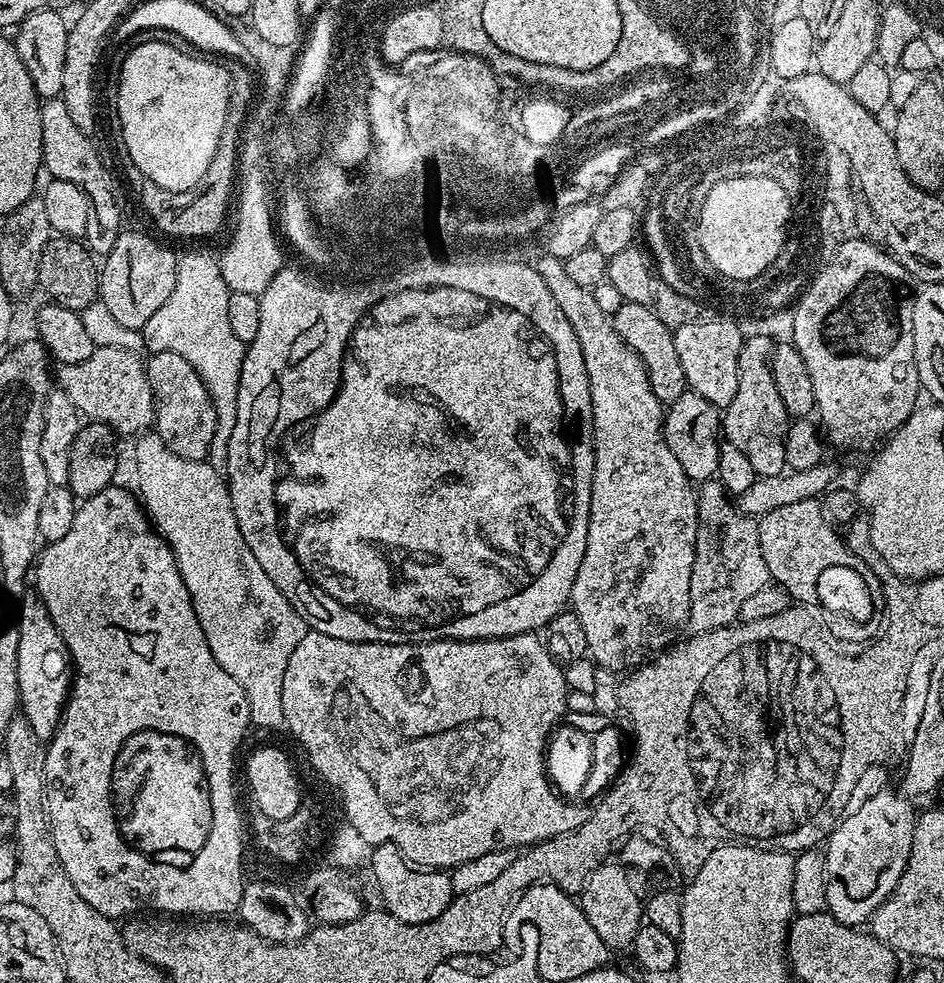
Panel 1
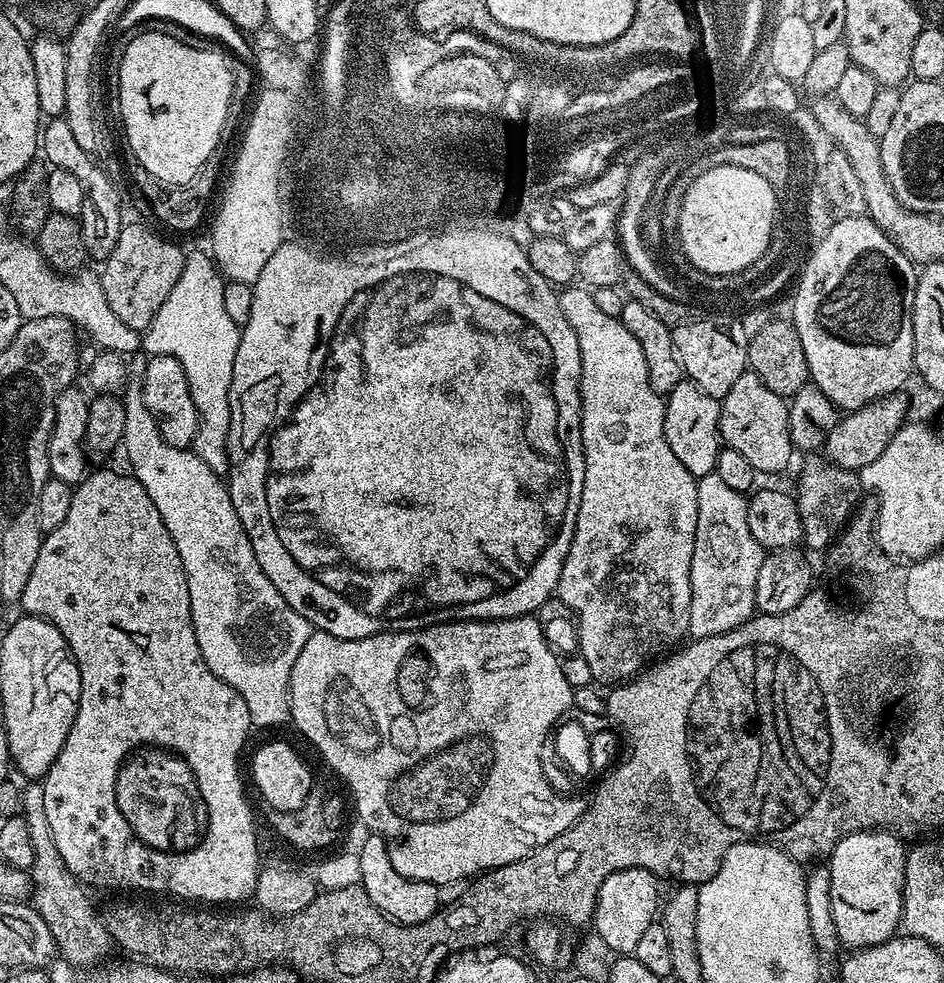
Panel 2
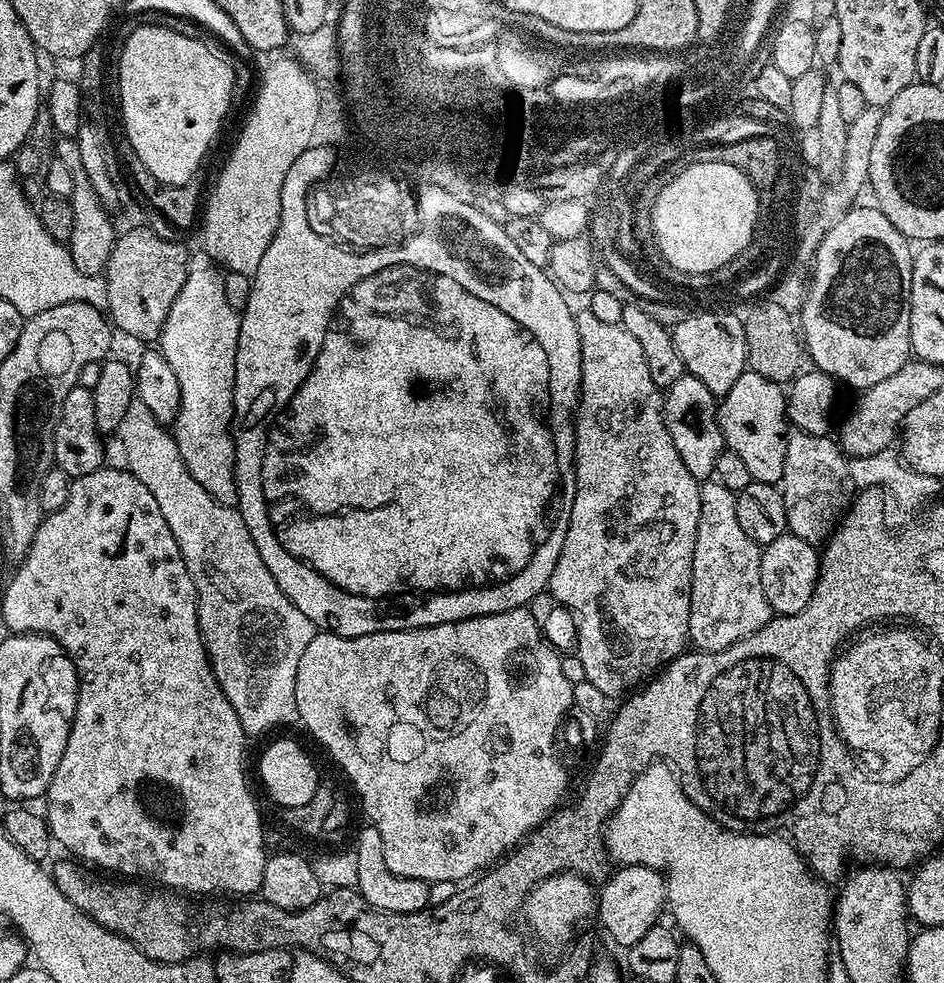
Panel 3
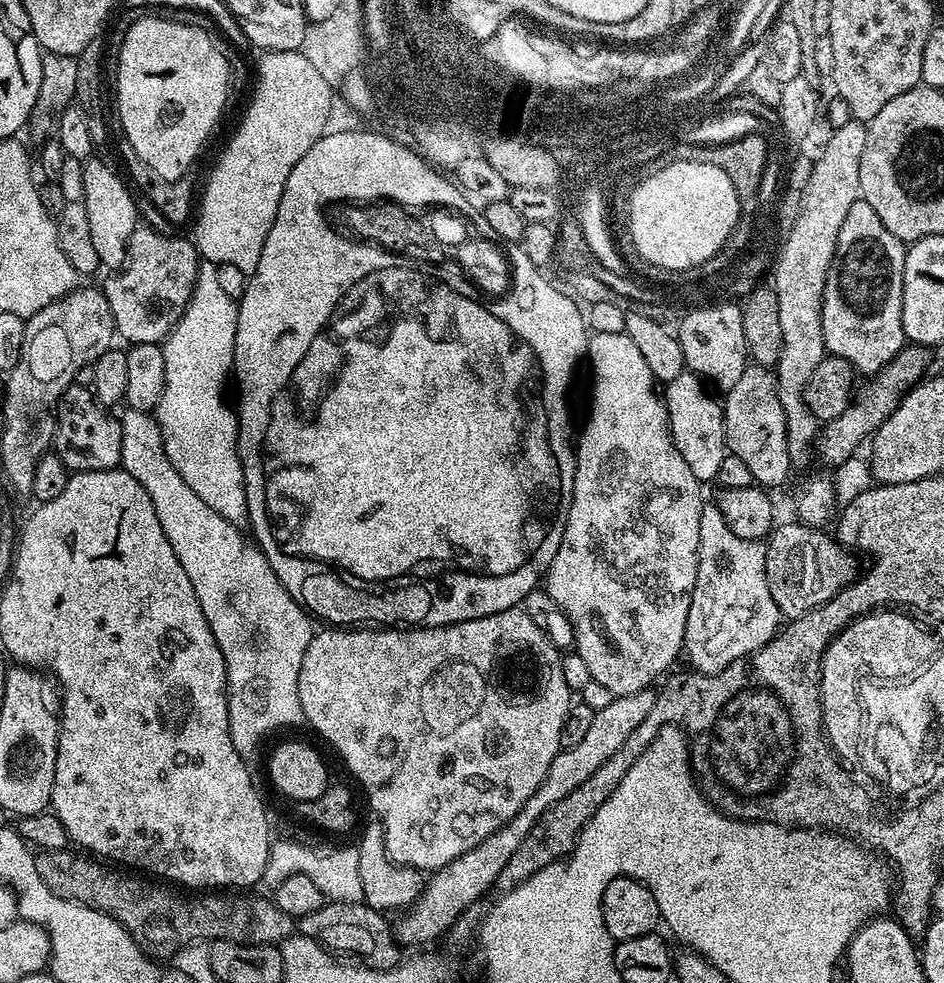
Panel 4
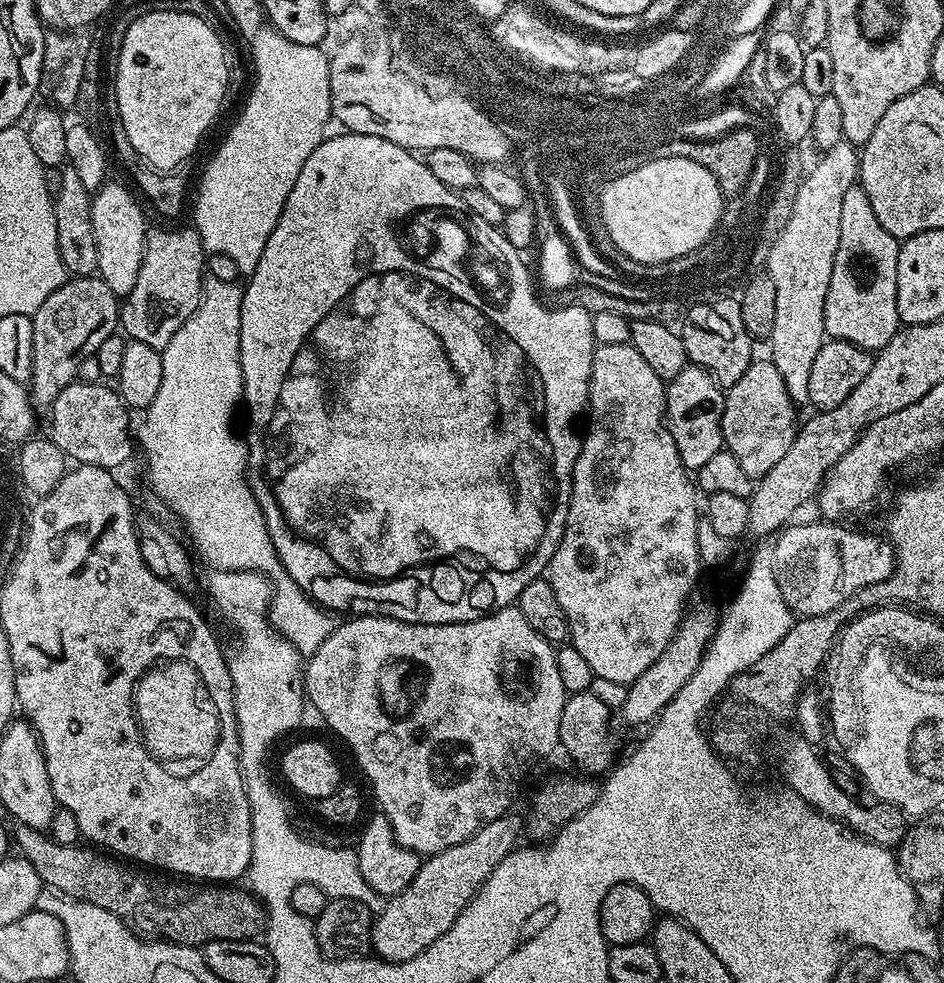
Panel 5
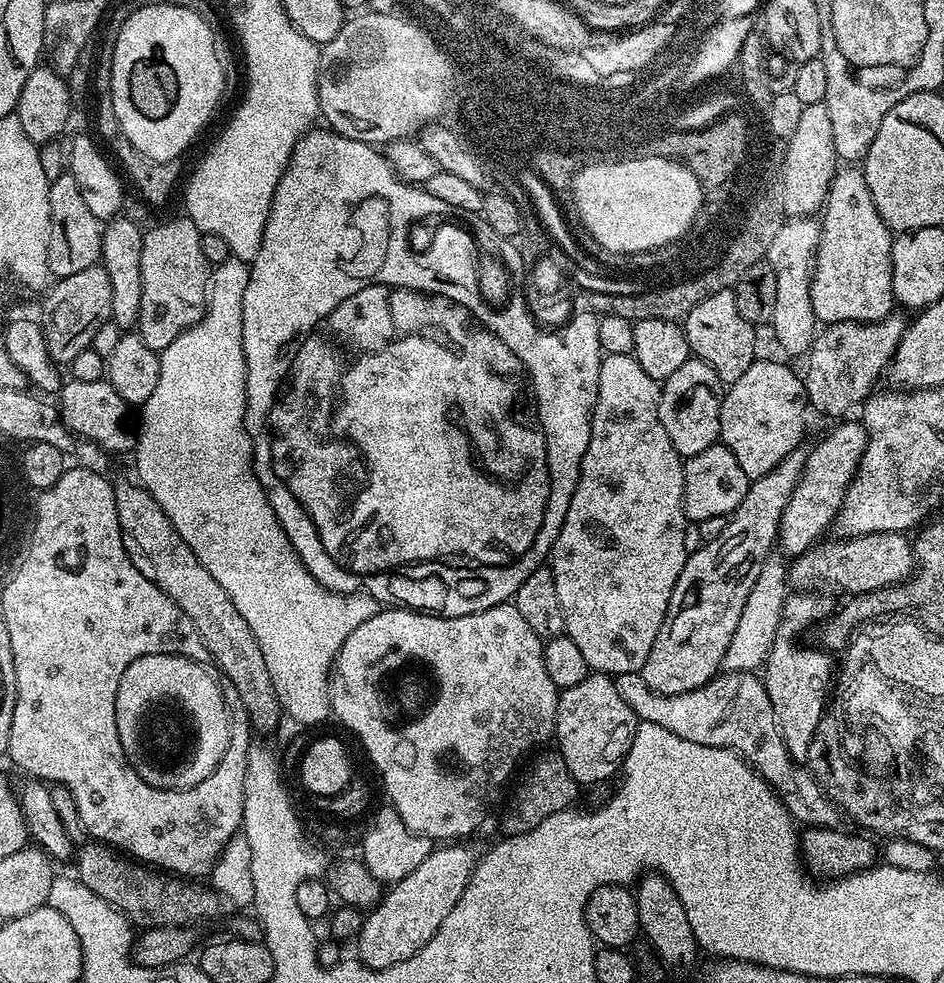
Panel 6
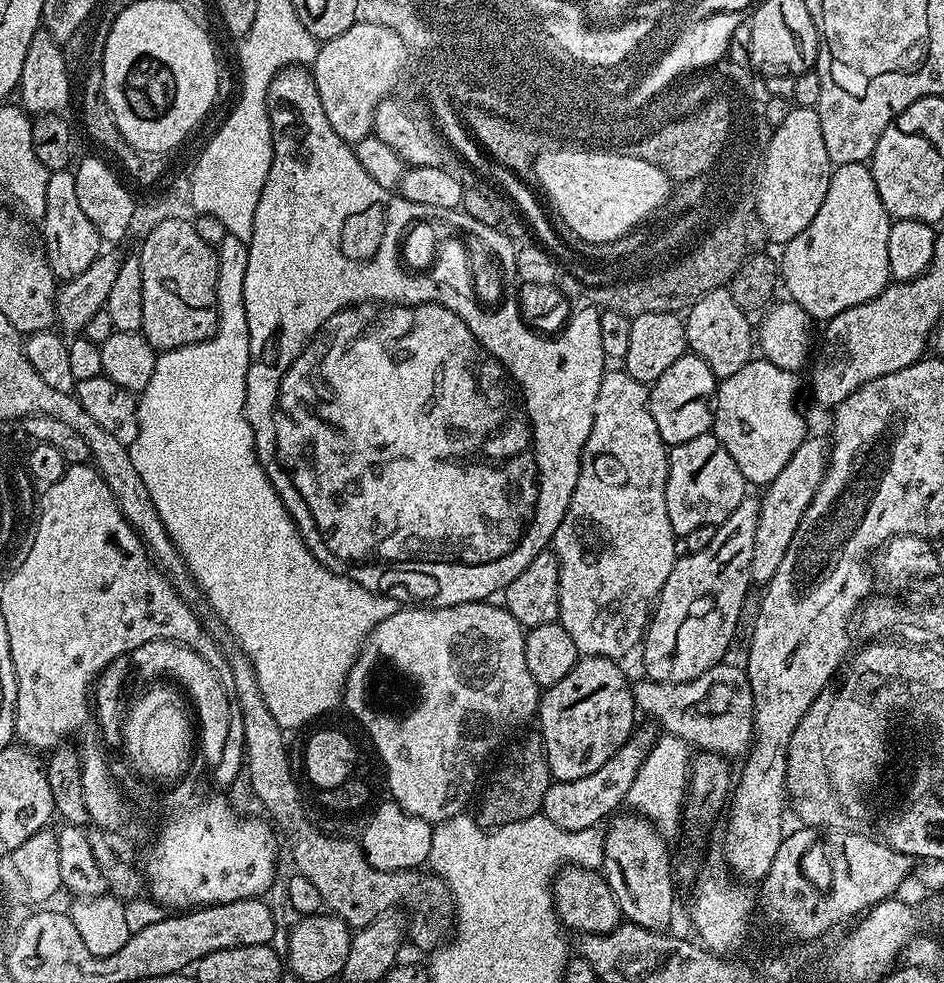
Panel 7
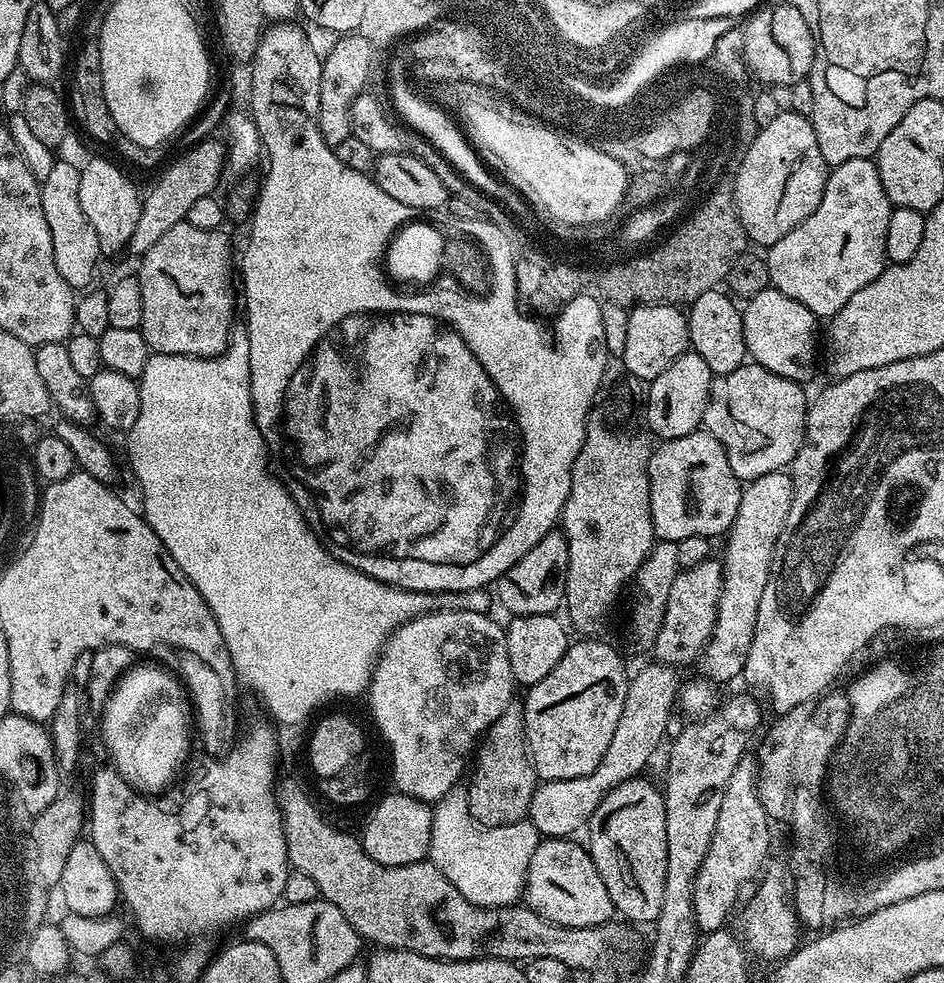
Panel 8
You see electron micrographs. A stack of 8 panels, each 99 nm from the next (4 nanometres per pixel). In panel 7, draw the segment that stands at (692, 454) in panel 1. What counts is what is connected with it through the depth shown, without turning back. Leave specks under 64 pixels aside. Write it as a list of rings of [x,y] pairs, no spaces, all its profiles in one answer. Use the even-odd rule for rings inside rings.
[[[686,354],[673,362],[662,378],[658,378],[648,390],[650,414],[654,414],[654,426],[658,426],[658,434],[662,434],[662,442],[666,445],[690,442],[690,438],[698,438],[702,434],[712,432],[714,401],[718,381],[715,374],[702,362],[702,358]]]

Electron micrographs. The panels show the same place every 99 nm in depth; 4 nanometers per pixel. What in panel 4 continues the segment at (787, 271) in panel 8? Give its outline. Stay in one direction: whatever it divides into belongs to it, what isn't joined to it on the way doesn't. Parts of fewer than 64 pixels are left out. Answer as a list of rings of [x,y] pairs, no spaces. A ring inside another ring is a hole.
[[[859,199],[850,206],[842,230],[838,230],[836,257],[826,278],[822,298],[822,338],[827,355],[846,358],[857,373],[875,374],[903,348],[902,278],[905,241],[894,238],[870,202]]]

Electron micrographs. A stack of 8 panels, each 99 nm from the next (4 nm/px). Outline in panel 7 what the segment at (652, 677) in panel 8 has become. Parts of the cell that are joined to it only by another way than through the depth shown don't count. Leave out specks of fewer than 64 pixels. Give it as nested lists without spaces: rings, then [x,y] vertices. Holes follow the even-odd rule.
[[[633,731],[628,741],[609,760],[602,762],[602,766],[598,766],[594,774],[586,778],[549,784],[542,815],[550,818],[554,826],[562,826],[562,830],[567,832],[603,825],[617,811],[615,808],[627,801],[630,786],[634,786],[634,778],[638,778],[638,770],[642,770],[642,762],[646,762],[646,754],[653,746],[653,733],[640,731]]]

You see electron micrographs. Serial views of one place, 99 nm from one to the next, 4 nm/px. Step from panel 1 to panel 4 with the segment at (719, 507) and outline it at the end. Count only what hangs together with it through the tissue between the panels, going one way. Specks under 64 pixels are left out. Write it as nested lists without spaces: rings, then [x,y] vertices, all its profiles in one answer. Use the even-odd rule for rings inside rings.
[[[714,502],[704,504],[702,514],[698,518],[698,538],[700,539],[698,574],[694,582],[690,614],[686,618],[683,655],[686,660],[688,656],[695,671],[712,676],[766,646],[766,642],[770,642],[780,631],[782,617],[774,598],[770,598],[770,586],[766,586],[766,547],[761,541],[738,538],[738,534],[734,534],[734,530],[726,526],[726,518]]]

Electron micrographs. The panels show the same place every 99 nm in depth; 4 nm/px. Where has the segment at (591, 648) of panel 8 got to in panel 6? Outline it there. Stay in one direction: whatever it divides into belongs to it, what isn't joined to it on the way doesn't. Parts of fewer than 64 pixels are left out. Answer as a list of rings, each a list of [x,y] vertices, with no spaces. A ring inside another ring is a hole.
[[[589,674],[585,680],[578,682],[578,686],[570,686],[559,693],[556,701],[554,744],[560,747],[557,748],[558,754],[566,762],[566,770],[570,770],[577,785],[600,784],[621,771],[626,754],[634,742],[637,723],[634,710],[630,710],[630,706],[622,702],[615,679],[607,674]]]

